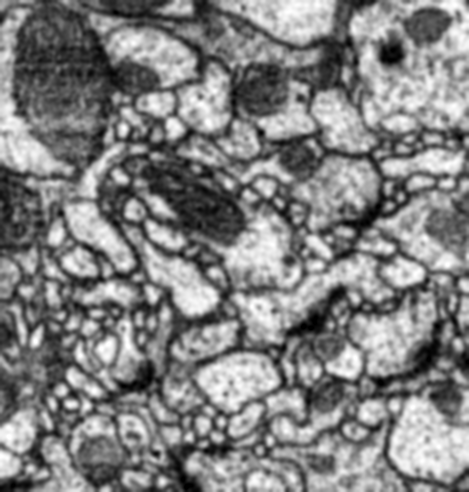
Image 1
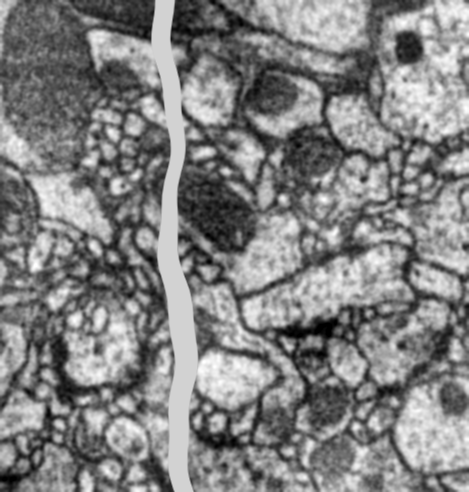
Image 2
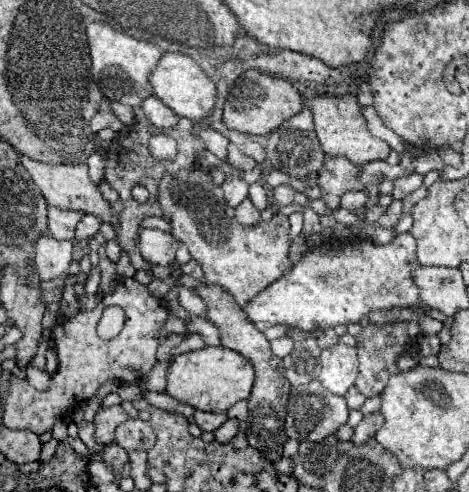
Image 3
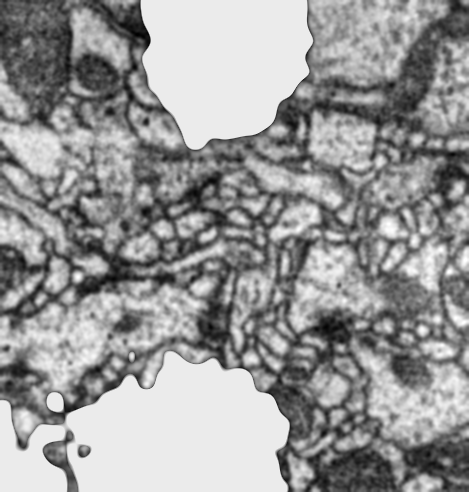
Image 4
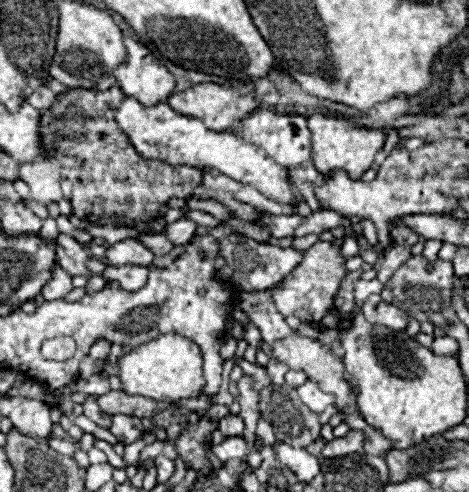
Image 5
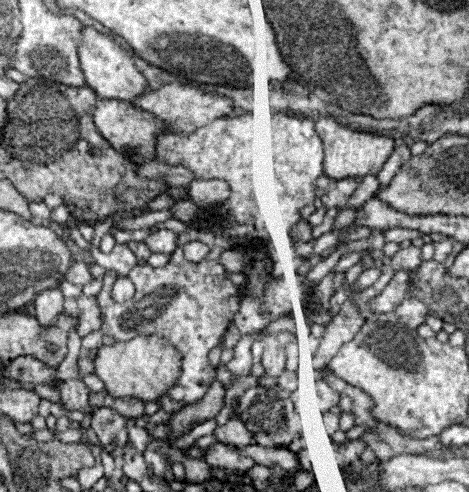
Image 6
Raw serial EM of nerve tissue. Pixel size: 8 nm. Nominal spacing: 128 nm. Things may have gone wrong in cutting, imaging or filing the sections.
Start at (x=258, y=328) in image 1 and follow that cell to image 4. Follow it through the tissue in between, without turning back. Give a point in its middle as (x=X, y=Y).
(x=332, y=287)

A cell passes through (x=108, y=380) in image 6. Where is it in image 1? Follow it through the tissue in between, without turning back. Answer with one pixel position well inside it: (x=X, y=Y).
(x=244, y=376)

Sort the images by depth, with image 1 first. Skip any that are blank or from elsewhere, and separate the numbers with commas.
1, 2, 3, 4, 5, 6

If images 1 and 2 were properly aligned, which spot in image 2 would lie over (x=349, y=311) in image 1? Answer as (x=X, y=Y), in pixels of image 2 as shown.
(x=355, y=311)

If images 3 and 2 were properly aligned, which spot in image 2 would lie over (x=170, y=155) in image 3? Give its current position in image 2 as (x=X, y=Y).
(x=164, y=155)

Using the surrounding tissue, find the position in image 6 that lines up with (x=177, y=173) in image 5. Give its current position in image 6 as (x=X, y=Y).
(x=164, y=175)

